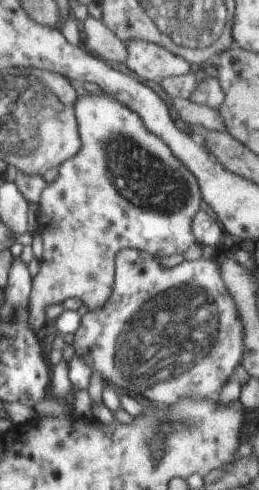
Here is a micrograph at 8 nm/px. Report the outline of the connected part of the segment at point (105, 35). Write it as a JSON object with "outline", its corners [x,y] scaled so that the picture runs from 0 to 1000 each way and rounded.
{"outline":[[[351,33],[328,35],[320,43],[320,96],[351,112],[429,124],[429,129],[483,129],[490,104],[479,88],[425,61],[398,51],[390,41]]]}

